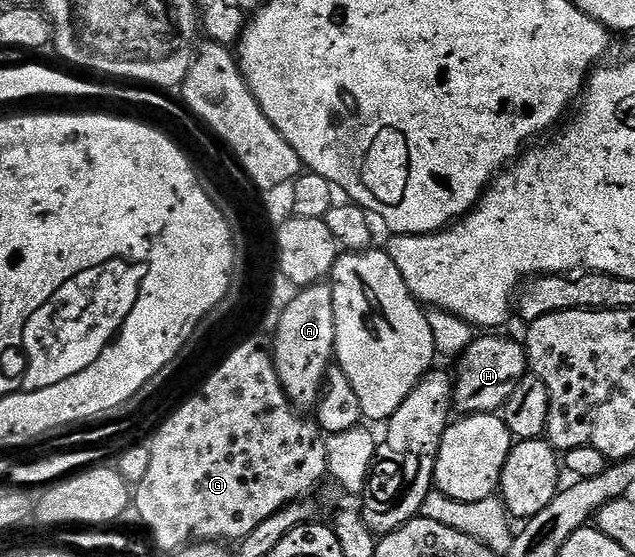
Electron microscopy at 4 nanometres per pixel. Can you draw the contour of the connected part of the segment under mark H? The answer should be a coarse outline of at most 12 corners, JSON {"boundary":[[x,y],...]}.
{"boundary":[[482,334],[462,352],[452,401],[497,413],[527,375],[526,350]]}

